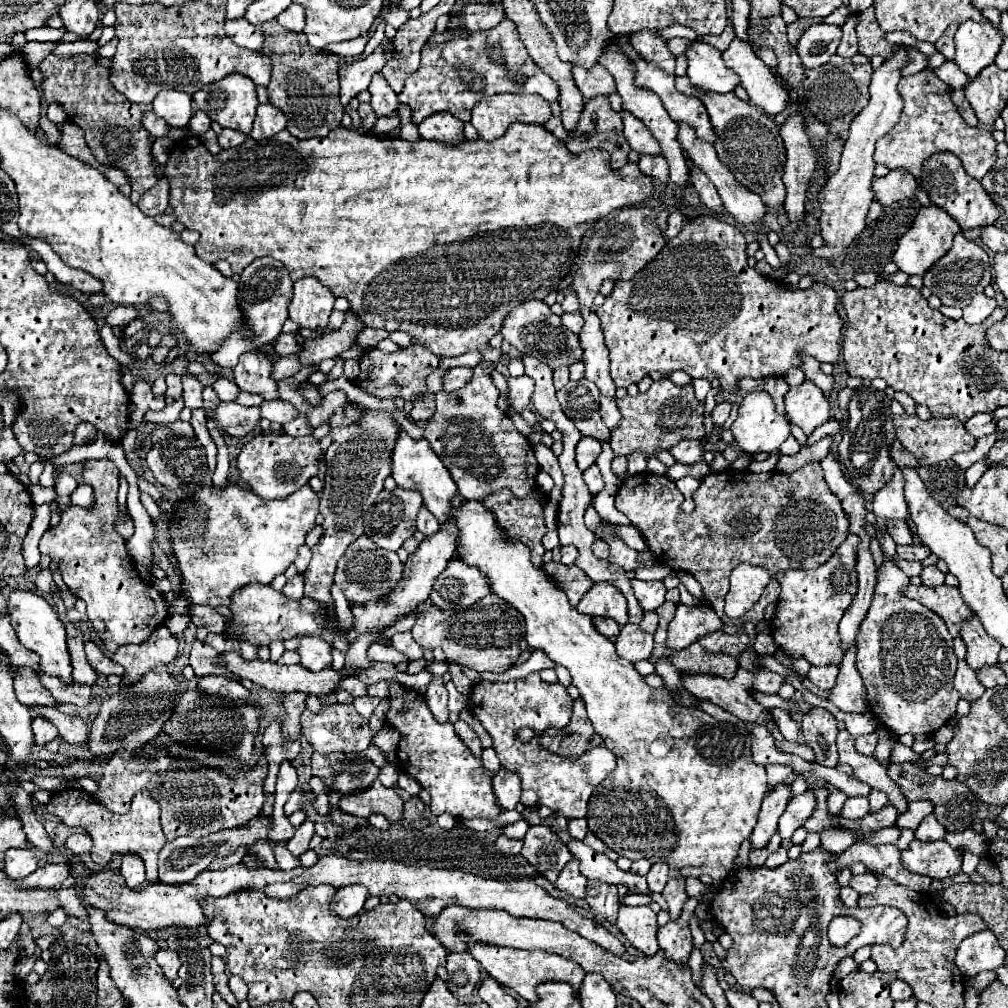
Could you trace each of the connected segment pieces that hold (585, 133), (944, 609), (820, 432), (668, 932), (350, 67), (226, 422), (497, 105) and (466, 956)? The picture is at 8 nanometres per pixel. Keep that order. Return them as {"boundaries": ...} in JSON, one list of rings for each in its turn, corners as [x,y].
{"boundaries":[[[[597,96],[597,100],[589,100],[585,104],[585,112],[581,112],[581,120],[577,132],[567,136],[567,148],[573,154],[581,154],[585,150],[605,150],[611,156],[613,168],[625,166],[629,144],[623,136],[623,120],[619,112],[609,106],[605,96]]],[[[909,584],[909,588],[907,586],[903,588],[903,596],[917,600],[923,606],[927,606],[929,610],[933,610],[935,614],[939,614],[945,620],[945,624],[953,636],[959,636],[963,620],[973,616],[971,608],[963,602],[959,588],[949,588],[945,584],[937,586],[937,588],[927,588],[923,584],[921,586]]],[[[827,420],[823,426],[819,426],[819,428],[807,438],[807,444],[815,444],[819,438],[831,436],[831,434],[837,434],[837,432],[841,432],[841,422],[839,422],[839,420]]],[[[689,898],[685,902],[681,918],[677,922],[667,922],[657,932],[661,952],[665,954],[667,960],[671,960],[675,964],[687,964],[689,954],[693,950],[693,936],[691,936],[691,930],[687,926],[687,920],[695,912],[697,904],[699,904],[697,898]]],[[[383,44],[377,46],[375,52],[369,54],[367,58],[341,66],[339,68],[339,72],[341,72],[341,94],[339,94],[341,104],[347,106],[351,98],[355,98],[359,92],[367,90],[367,86],[371,82],[371,76],[381,72],[383,66],[385,66]]],[[[221,402],[213,410],[213,418],[217,420],[217,426],[225,430],[229,436],[243,438],[249,432],[253,432],[259,426],[261,420],[261,408],[247,408],[237,402]]],[[[537,94],[487,96],[473,108],[471,124],[483,140],[495,140],[515,122],[545,124],[551,118],[549,102]]],[[[461,952],[461,954],[449,954],[447,956],[447,964],[445,970],[449,974],[453,974],[455,970],[463,970],[469,976],[469,986],[475,988],[475,984],[481,978],[481,966],[479,962],[469,954],[469,952]]]]}

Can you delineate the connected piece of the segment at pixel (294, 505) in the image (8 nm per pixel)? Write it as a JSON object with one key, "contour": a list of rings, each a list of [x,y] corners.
{"contour":[[[227,482],[225,488],[215,488],[213,484],[201,486],[197,492],[179,492],[179,490],[175,490],[175,492],[169,492],[169,494],[167,494],[167,490],[163,490],[163,498],[165,498],[165,502],[163,502],[159,508],[161,508],[163,514],[169,514],[169,542],[171,542],[171,550],[173,550],[177,562],[179,562],[181,576],[183,576],[183,584],[179,586],[179,590],[165,592],[165,600],[167,600],[169,606],[173,604],[175,598],[183,596],[183,598],[187,598],[193,606],[203,604],[203,606],[211,606],[211,608],[217,608],[217,606],[227,606],[227,608],[229,608],[229,606],[231,606],[231,596],[233,596],[239,588],[247,586],[249,582],[271,584],[277,574],[283,574],[283,572],[293,564],[293,560],[297,558],[297,548],[299,548],[301,544],[305,544],[305,532],[309,532],[309,530],[313,528],[315,516],[319,514],[319,498],[317,498],[317,494],[311,490],[311,486],[303,486],[301,490],[297,490],[293,496],[289,496],[289,498],[285,498],[285,500],[263,500],[263,498],[259,498],[257,494],[253,494],[251,490],[241,488],[241,486],[233,484],[233,482]]]}

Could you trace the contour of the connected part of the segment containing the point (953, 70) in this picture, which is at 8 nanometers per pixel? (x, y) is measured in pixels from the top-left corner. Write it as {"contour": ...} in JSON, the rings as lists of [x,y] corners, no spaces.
{"contour":[[[947,60],[943,66],[935,68],[933,72],[939,76],[939,80],[945,80],[945,84],[951,86],[951,88],[959,88],[961,90],[961,88],[965,88],[969,84],[969,78],[959,70],[959,66],[955,62]]]}

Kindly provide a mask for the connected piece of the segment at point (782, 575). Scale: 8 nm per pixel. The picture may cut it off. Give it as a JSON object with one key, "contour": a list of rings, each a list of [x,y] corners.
{"contour":[[[849,534],[845,544],[829,558],[823,566],[815,570],[785,570],[777,572],[775,580],[781,584],[781,596],[777,602],[775,616],[769,622],[769,632],[773,642],[789,658],[805,658],[811,664],[835,664],[839,666],[845,652],[841,650],[839,620],[849,608],[857,592],[857,536]]]}

